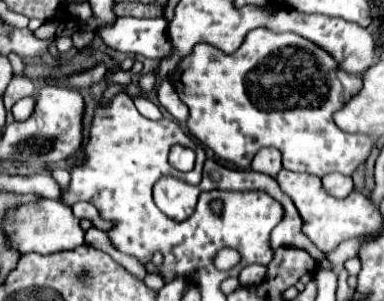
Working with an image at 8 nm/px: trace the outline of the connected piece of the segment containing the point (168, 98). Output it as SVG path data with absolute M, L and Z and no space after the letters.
M161 80L159 88L157 88L157 96L159 96L159 104L165 106L173 114L175 120L179 120L179 122L187 120L187 106L179 100L179 96L169 80Z

